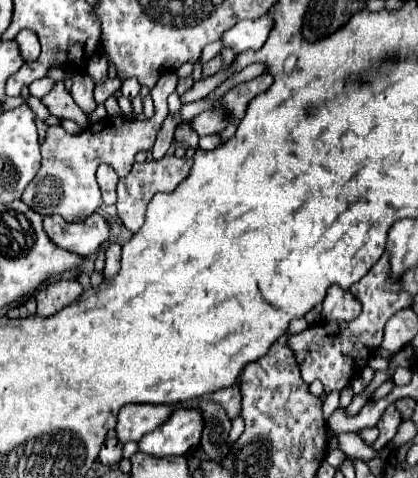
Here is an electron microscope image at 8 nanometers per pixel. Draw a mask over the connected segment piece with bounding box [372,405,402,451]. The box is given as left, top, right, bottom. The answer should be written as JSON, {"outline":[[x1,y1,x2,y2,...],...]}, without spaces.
{"outline":[[390,405,390,407,384,411,384,415,382,415,382,419,378,421,378,425,376,425,376,427,380,429,380,435,378,435,378,439,372,443,372,449,376,449,376,451,384,449,384,447,392,441,392,437,396,435,400,421,402,421,400,413,396,411,394,405]]}

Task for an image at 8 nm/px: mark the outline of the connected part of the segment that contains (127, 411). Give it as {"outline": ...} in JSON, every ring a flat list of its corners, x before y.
{"outline":[[126,405,120,409,116,433,122,443,140,441,142,435,154,431,174,413,170,405]]}

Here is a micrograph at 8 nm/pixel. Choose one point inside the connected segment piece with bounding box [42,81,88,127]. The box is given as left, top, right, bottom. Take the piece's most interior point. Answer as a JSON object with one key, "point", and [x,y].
{"point":[59,102]}

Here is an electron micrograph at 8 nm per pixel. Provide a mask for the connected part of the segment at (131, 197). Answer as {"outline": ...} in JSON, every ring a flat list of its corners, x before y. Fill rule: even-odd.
{"outline":[[162,157,160,161,144,161,144,163,136,163,132,167,132,171,120,179,118,183,118,203,116,203,116,215,120,219,120,223,132,231,138,233,140,227,144,225,144,215,146,215,146,205,150,203,150,199,154,197,154,193,158,191,174,191,176,185,180,181,184,181,190,175,190,167,192,167,192,159,188,157]]}

